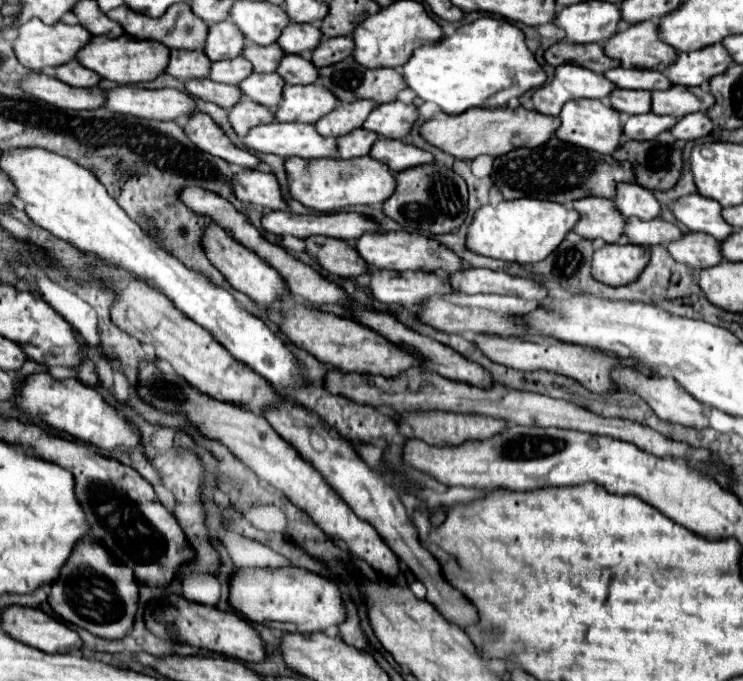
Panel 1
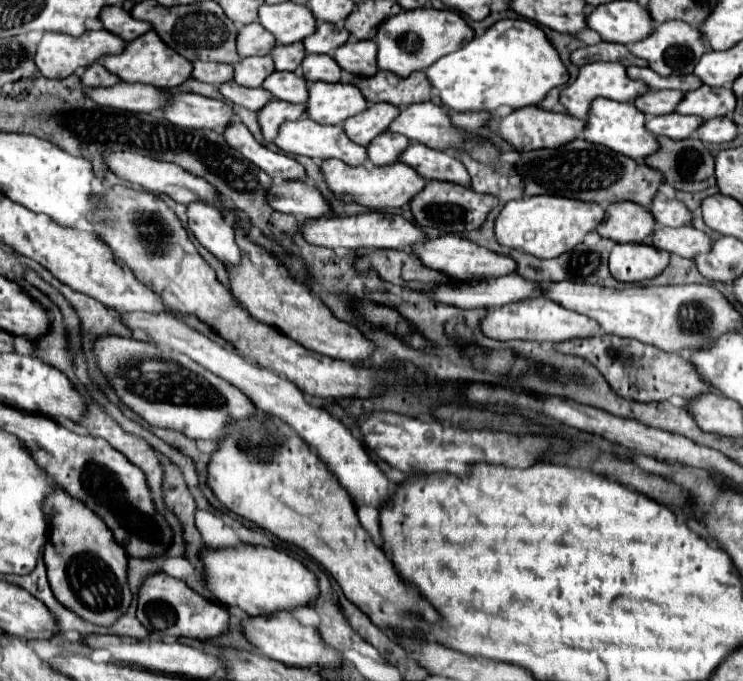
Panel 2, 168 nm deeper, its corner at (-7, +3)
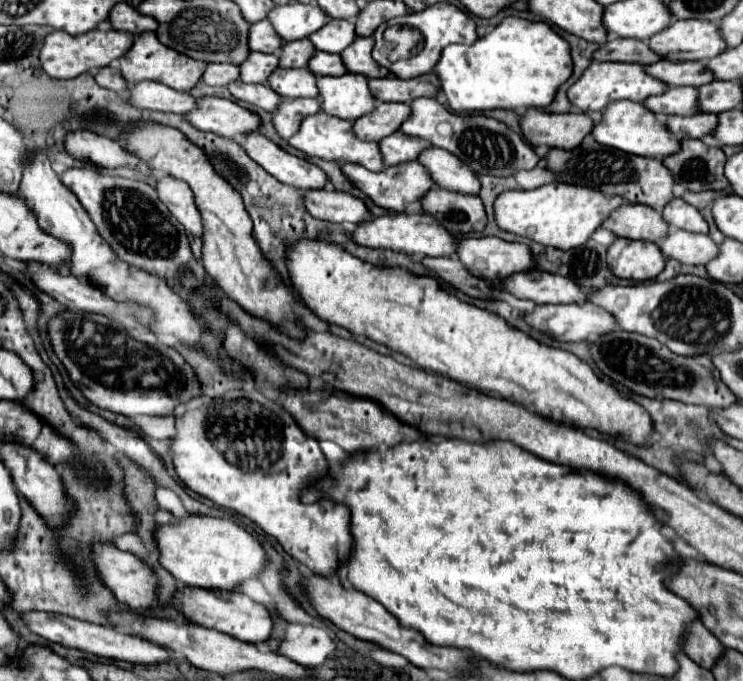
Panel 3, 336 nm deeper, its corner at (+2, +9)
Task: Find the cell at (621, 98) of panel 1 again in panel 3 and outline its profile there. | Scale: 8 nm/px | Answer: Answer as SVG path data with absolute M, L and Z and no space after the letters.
M670 87L662 95L648 97L646 107L656 115L696 115L698 89L696 87Z

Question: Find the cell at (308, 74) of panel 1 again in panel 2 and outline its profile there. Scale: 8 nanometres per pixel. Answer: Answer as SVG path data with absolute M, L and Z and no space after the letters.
M305 55L299 73L307 83L315 81L337 83L341 79L341 67L335 63L331 55Z

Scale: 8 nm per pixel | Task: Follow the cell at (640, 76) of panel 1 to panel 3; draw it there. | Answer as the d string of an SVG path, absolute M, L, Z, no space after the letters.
M662 59L654 65L648 65L646 71L672 87L674 85L702 87L714 81L712 71L708 71L708 67L702 61L664 61Z

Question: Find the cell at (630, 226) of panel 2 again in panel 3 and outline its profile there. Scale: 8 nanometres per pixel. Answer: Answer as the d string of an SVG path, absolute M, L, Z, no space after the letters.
M626 203L618 207L618 211L612 211L602 227L610 229L618 237L642 239L652 243L658 243L670 231L668 223L662 219L662 213L658 213L656 209Z

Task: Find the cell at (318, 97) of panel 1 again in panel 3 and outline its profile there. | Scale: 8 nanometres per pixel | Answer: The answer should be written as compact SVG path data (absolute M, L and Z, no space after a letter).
M346 73L342 77L318 79L322 109L328 115L356 121L376 107L376 99L368 89L368 77L358 73Z

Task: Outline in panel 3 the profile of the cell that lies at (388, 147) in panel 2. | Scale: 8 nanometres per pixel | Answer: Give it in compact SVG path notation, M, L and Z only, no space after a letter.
M396 131L394 135L382 139L380 145L382 145L382 155L384 155L388 167L408 163L408 161L418 161L418 155L422 151L426 151L428 147L432 147L430 143L426 143L418 137L410 137L402 131Z

